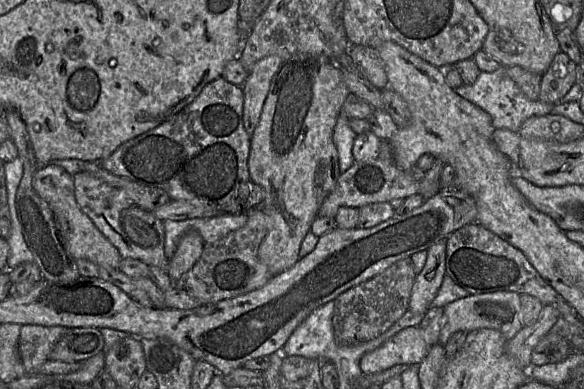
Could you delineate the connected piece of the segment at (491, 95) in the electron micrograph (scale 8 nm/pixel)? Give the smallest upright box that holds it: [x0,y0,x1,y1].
[453,66,555,132]

